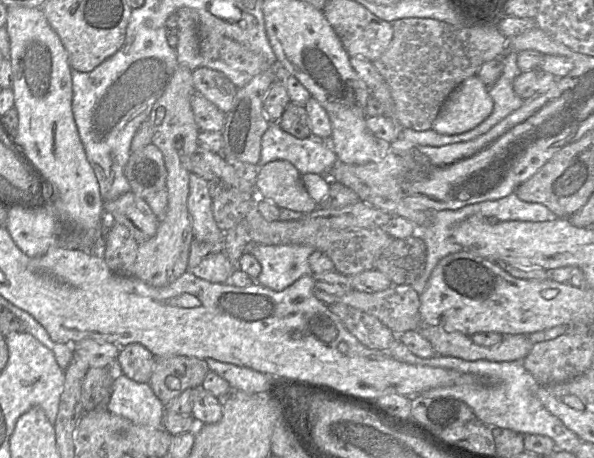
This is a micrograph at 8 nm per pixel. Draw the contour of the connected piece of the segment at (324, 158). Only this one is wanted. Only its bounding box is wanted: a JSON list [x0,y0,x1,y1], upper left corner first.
[257,123,337,176]

